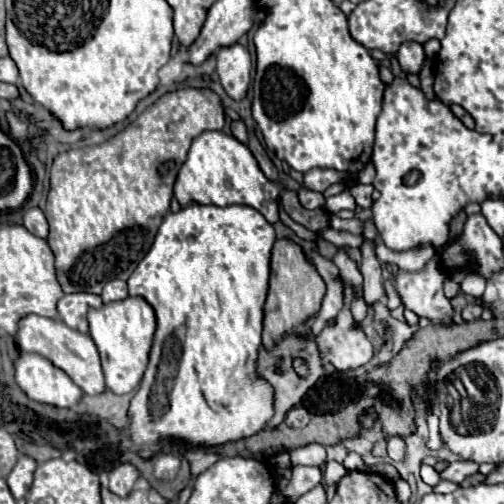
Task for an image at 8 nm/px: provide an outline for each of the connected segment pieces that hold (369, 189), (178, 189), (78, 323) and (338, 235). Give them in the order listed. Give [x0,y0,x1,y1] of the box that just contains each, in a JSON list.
[[351,184,373,208],[175,132,283,222],[59,292,103,332],[319,228,365,248]]

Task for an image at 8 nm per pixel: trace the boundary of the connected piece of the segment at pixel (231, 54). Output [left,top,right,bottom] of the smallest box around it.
[217,44,251,100]

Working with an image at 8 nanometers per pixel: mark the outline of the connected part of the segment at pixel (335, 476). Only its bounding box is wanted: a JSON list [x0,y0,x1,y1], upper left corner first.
[323,462,347,486]

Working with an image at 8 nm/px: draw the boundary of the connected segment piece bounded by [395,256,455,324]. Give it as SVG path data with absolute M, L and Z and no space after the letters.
M433 256L421 272L397 272L395 288L405 308L413 310L417 316L431 322L453 324L455 312L451 302L443 296L443 280L445 272L439 266L439 258Z

